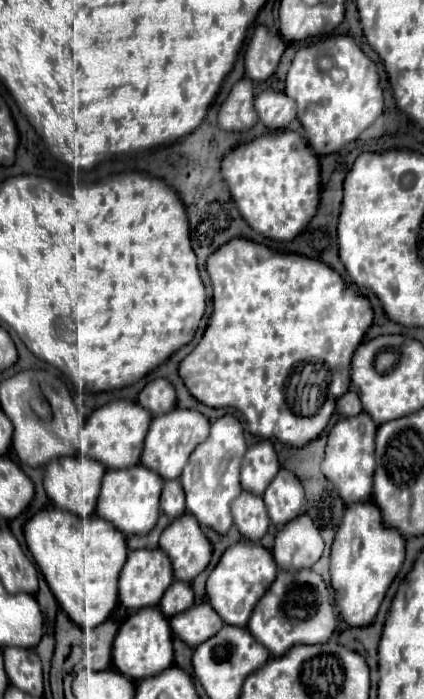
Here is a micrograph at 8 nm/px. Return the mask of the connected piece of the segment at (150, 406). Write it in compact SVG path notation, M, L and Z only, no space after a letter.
M155 378L139 392L137 400L153 416L159 416L175 406L175 388L167 378Z

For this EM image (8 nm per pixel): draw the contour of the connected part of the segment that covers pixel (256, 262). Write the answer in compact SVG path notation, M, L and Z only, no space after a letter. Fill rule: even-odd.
M247 238L229 240L223 248L213 252L207 258L207 272L213 286L213 314L199 344L179 364L179 374L185 386L207 406L237 408L245 416L251 434L259 438L277 438L295 448L305 446L325 430L335 408L335 398L349 390L351 356L373 322L369 298L351 294L339 272L321 260L311 260L303 254L273 252ZM305 360L321 360L327 364L331 382L327 400L323 400L323 406L315 408L315 414L295 416L295 412L287 412L287 404L283 404L283 376L287 376L295 364Z

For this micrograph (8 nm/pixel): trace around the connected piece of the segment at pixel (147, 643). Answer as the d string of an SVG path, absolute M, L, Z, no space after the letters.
M157 606L141 608L133 616L129 616L117 632L113 644L113 666L119 668L125 676L133 680L141 680L147 676L155 676L173 664L173 632L169 620Z

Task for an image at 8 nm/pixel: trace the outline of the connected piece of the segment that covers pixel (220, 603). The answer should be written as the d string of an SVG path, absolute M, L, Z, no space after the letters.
M243 538L235 544L231 544L223 552L219 564L209 574L207 602L219 612L219 616L223 618L225 624L235 624L235 626L245 628L255 604L261 600L261 596L267 592L267 588L273 584L277 570L279 568L267 548Z

